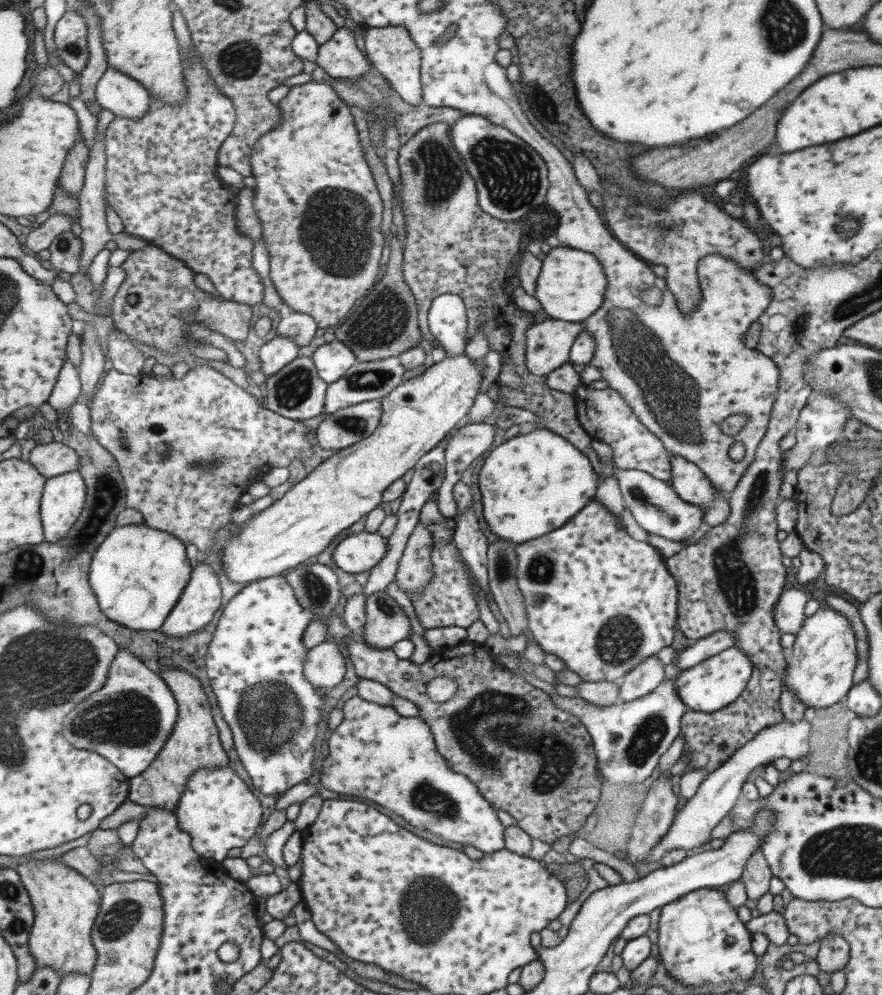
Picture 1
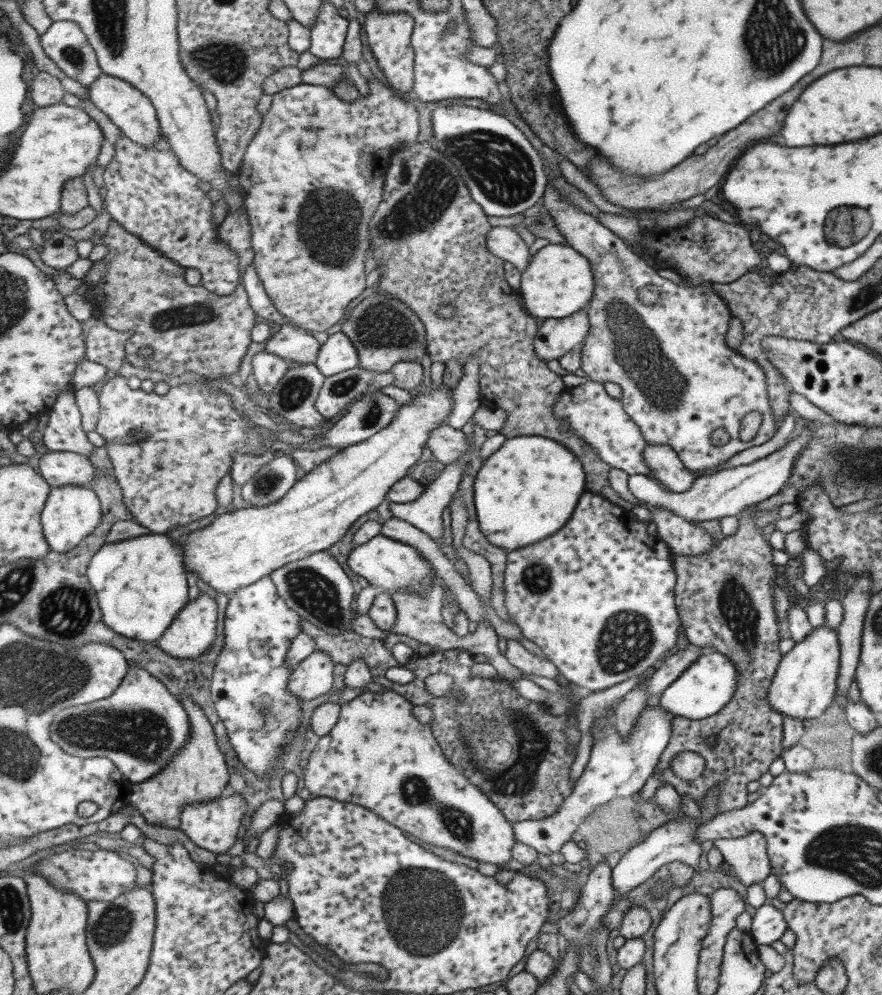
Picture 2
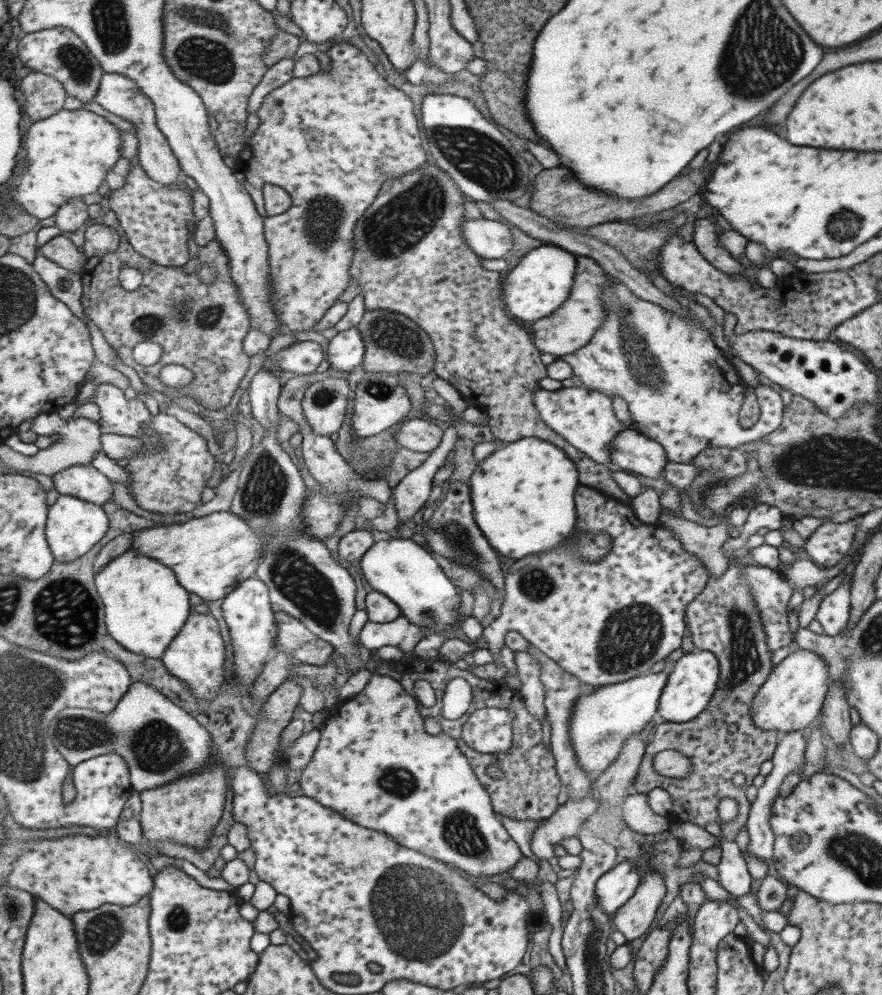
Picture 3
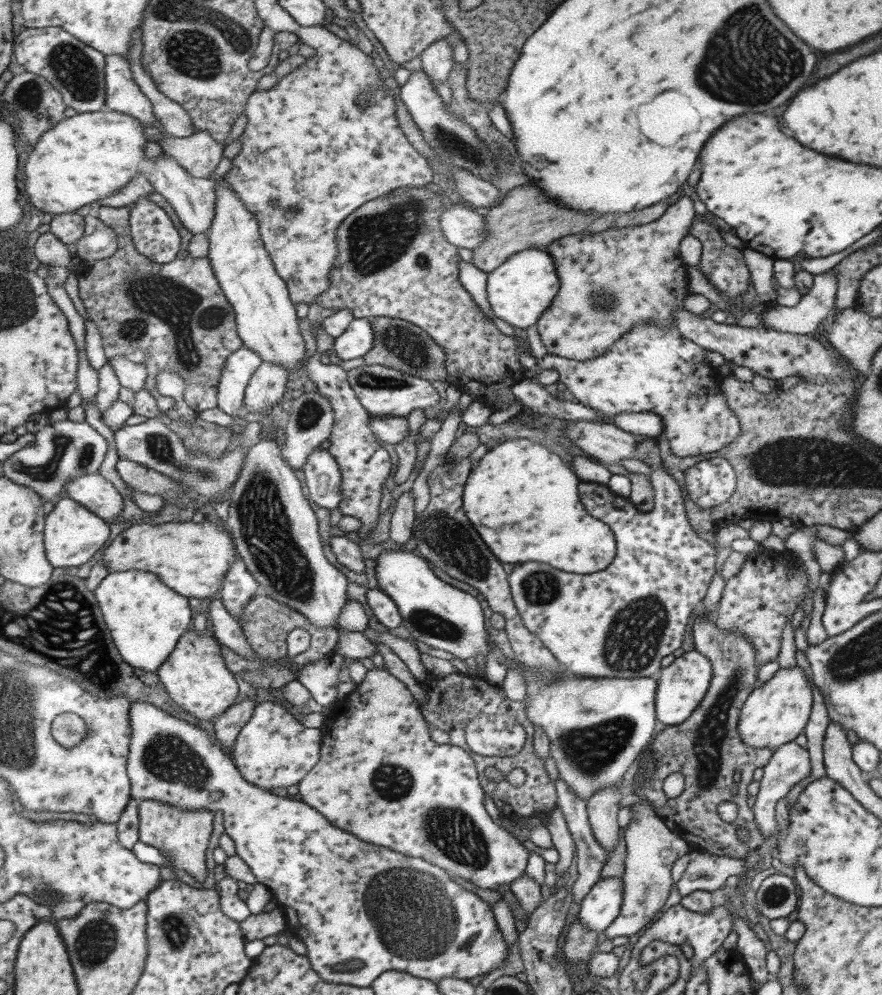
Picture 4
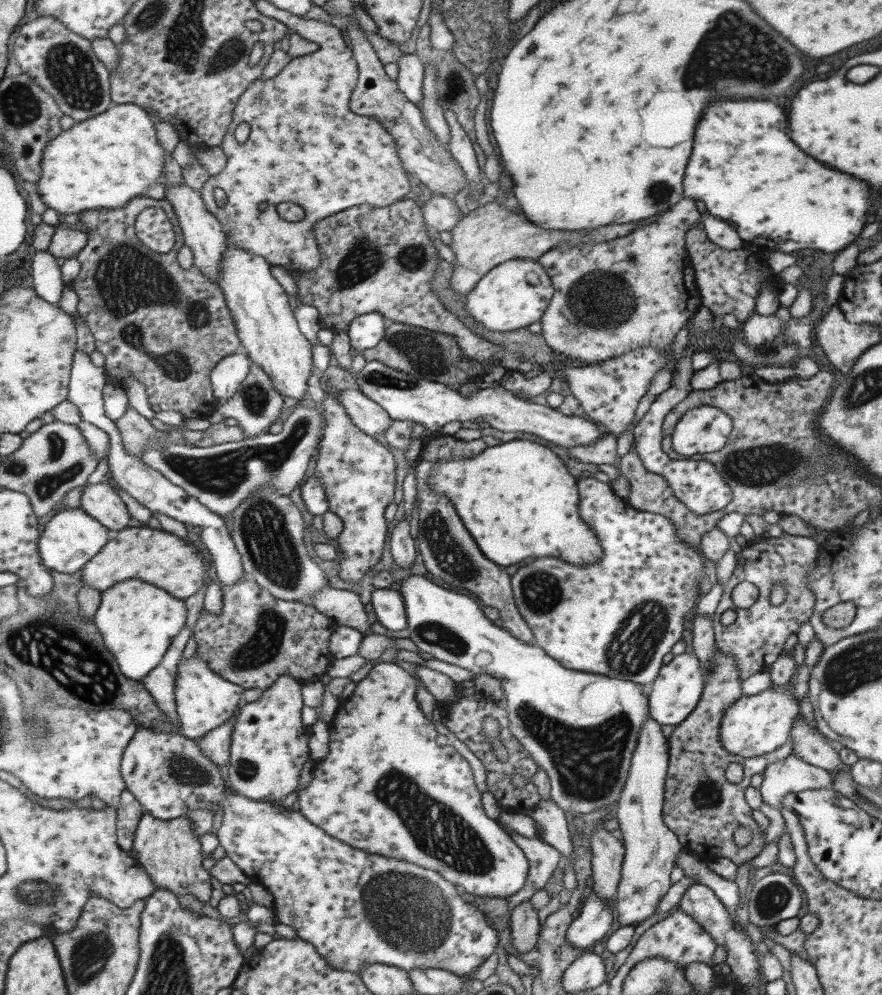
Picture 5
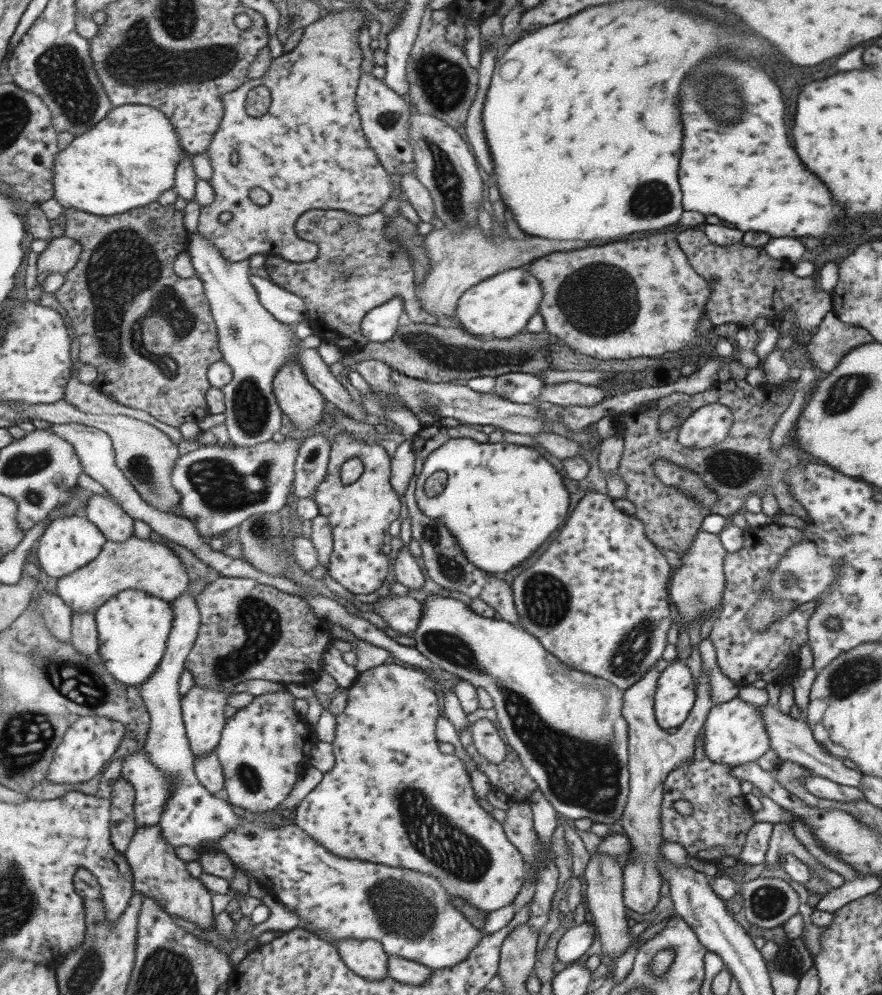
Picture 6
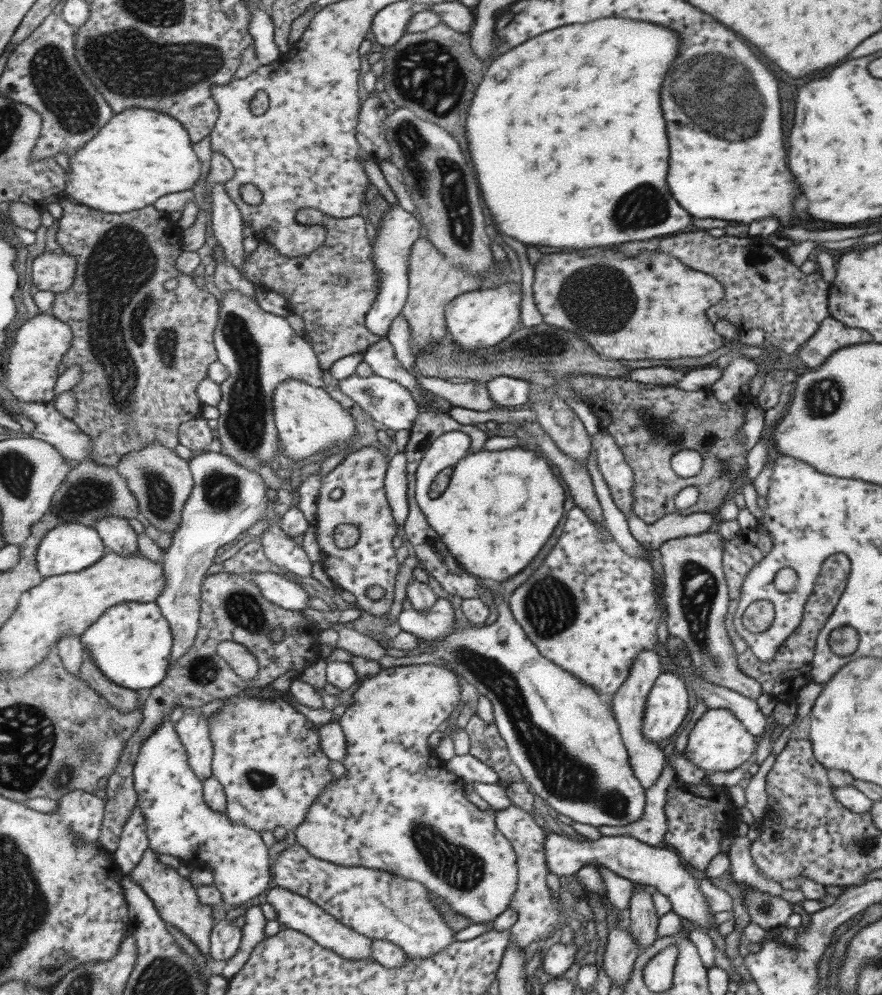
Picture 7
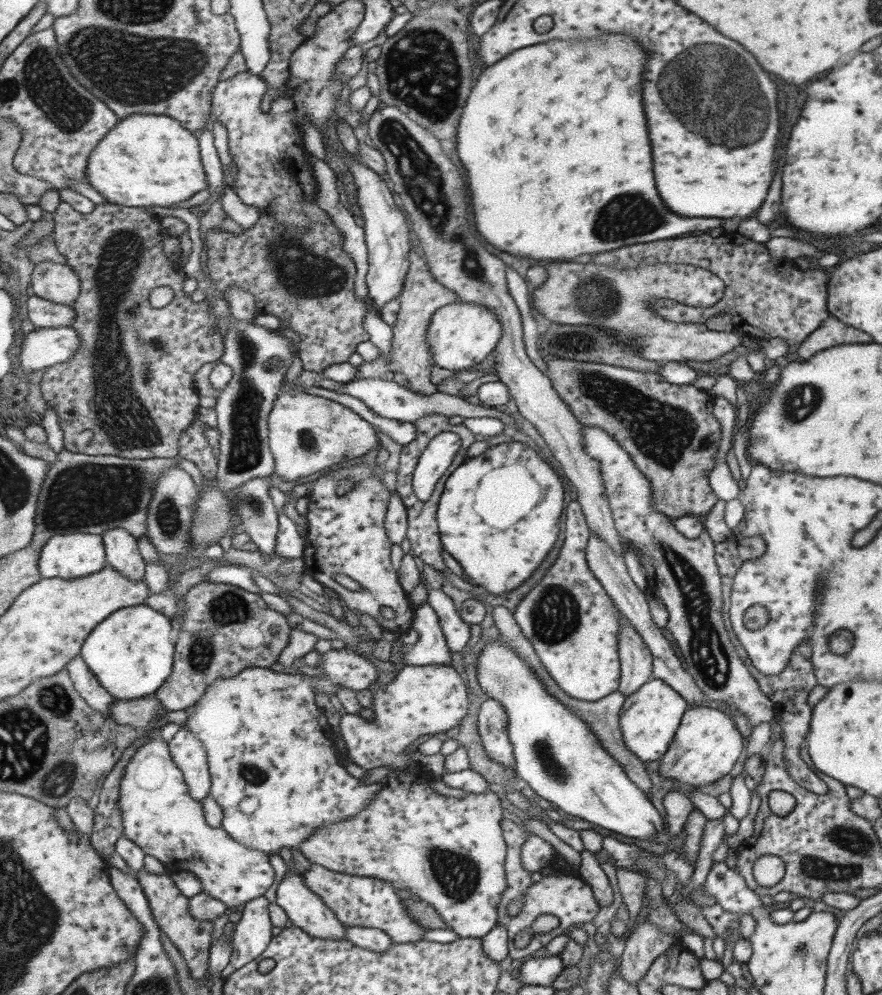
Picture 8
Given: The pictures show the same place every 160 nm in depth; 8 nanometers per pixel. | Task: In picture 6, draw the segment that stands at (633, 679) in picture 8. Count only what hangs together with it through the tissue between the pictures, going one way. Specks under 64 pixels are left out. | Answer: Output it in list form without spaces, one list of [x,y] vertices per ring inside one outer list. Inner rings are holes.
[[[651,665],[638,681],[622,690],[621,716],[627,725],[628,794],[618,823],[631,846],[628,862],[622,867],[622,901],[627,912],[633,916],[647,914],[659,902],[662,878],[656,869],[656,860],[661,857],[660,844],[665,841],[662,840],[659,818],[664,780],[676,766],[690,762],[694,755],[697,733],[702,730],[706,714],[712,707],[708,693],[708,676],[701,668],[694,705],[680,724],[678,733],[668,734],[657,726],[652,709],[652,697],[659,673],[657,667]]]

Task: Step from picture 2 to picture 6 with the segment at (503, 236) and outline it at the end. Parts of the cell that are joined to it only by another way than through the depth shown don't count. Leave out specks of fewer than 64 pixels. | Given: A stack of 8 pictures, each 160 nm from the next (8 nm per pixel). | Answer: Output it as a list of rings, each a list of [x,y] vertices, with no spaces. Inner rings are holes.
[[[401,175],[398,186],[406,194],[410,204],[423,222],[428,223],[435,220],[436,210],[432,192],[415,175]]]

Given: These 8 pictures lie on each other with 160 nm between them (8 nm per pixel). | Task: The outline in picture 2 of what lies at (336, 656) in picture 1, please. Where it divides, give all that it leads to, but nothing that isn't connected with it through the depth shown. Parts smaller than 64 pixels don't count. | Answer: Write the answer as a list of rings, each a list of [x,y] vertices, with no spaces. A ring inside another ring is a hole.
[[[317,650],[293,668],[288,688],[301,701],[319,698],[333,688],[336,666],[329,654]]]

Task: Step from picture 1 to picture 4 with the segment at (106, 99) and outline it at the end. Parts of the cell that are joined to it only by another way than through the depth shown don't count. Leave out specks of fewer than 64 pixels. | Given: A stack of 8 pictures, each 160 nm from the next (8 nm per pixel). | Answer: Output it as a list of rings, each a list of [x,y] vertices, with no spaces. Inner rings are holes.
[[[106,56],[106,59],[108,98],[105,109],[124,112],[138,118],[143,124],[160,126],[151,100],[135,84],[128,60],[123,56]],[[164,153],[162,157],[153,158],[152,161],[155,164],[155,170],[151,175],[147,175],[147,178],[154,188],[153,192],[162,194],[169,201],[169,204],[175,209],[176,216],[193,236],[209,232],[216,217],[218,201],[216,186],[220,178],[223,178],[232,167],[232,160],[223,157],[217,170],[208,179],[195,178],[177,162],[177,159]]]

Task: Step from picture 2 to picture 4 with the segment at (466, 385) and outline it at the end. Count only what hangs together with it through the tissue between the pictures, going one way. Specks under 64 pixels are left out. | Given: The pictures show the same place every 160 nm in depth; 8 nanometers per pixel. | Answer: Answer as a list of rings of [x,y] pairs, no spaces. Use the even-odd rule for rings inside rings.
[[[411,491],[403,493],[396,504],[392,517],[390,539],[397,545],[407,544],[414,537],[414,527],[419,518],[415,517],[415,498]]]

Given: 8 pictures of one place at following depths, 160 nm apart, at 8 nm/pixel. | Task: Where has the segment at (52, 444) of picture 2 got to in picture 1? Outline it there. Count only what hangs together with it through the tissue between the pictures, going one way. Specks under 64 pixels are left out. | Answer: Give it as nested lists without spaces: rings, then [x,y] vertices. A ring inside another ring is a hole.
[[[70,357],[61,369],[59,380],[53,389],[48,404],[57,412],[57,423],[60,430],[70,430],[72,422],[61,418],[62,414],[68,414],[72,406],[77,403],[82,391],[82,380],[79,368],[75,366]]]

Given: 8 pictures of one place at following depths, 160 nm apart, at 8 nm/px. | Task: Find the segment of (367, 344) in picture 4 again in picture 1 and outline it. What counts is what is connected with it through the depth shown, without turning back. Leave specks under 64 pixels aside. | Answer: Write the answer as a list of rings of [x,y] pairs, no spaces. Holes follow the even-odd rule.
[[[335,338],[318,346],[311,357],[321,378],[329,384],[337,382],[358,361],[356,351]]]

